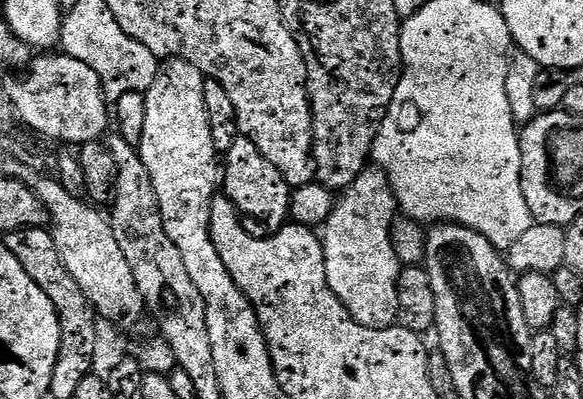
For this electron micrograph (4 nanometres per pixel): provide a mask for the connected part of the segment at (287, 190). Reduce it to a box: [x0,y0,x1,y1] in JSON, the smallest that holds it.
[224,137,292,233]

